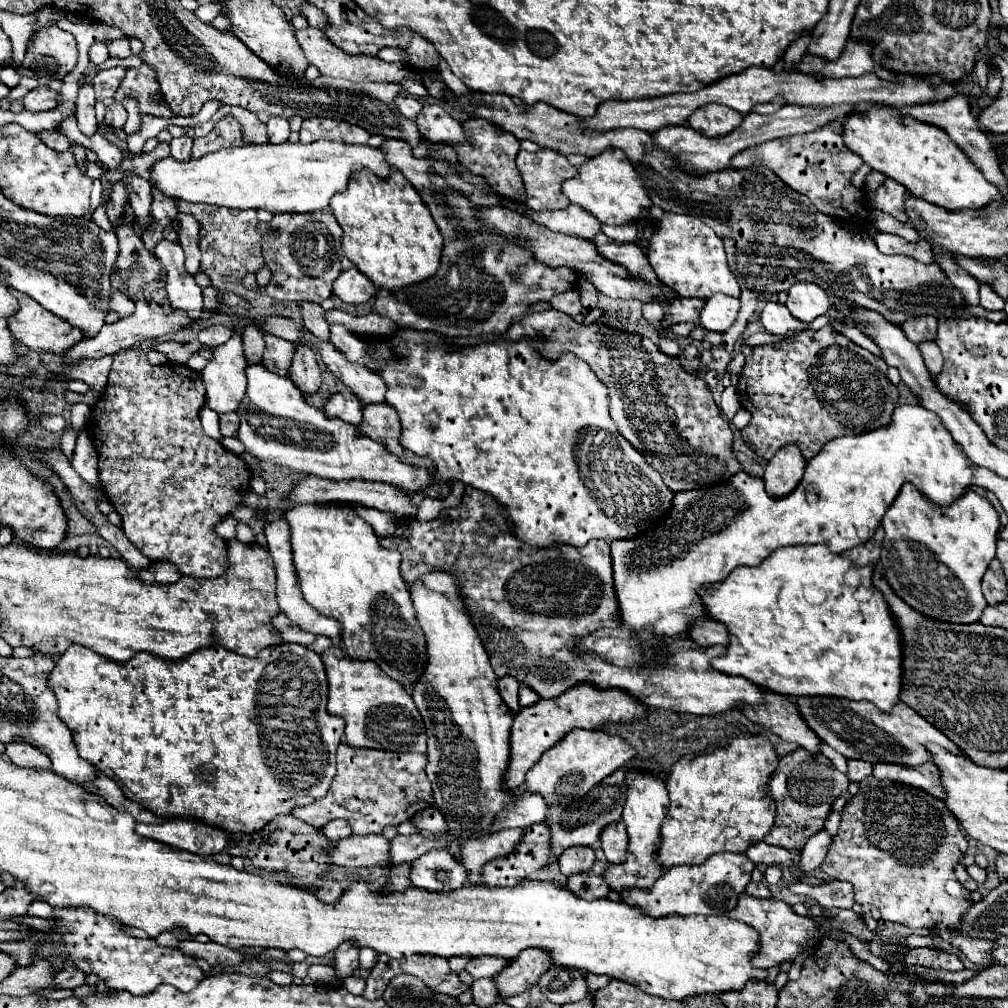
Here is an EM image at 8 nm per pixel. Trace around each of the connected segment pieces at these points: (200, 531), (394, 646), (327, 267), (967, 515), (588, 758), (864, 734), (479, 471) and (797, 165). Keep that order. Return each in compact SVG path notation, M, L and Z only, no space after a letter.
M126 349L114 353L108 387L100 403L92 407L86 429L94 435L94 445L98 449L102 489L122 515L126 537L150 561L170 561L182 575L212 579L228 569L228 541L214 529L242 503L252 475L238 455L204 433L198 419L202 405L204 383L200 373L178 363L156 367L148 363L144 351Z
M292 505L284 511L284 519L290 525L294 567L298 571L298 583L304 599L320 613L326 613L342 623L342 643L346 655L360 661L372 659L398 683L412 687L426 665L426 639L416 621L408 585L400 575L400 553L384 549L374 527L350 505Z
M324 211L314 213L282 213L270 221L272 227L280 231L280 237L268 237L262 245L262 257L266 267L272 271L270 285L278 289L266 289L266 295L276 301L312 301L322 303L332 295L332 283L342 271L342 247L340 237L342 229L336 223L334 215Z
M906 483L882 519L886 531L882 565L894 593L918 613L948 621L976 623L986 609L980 579L994 559L998 513L986 497L966 491L948 507L934 505L914 485Z
M574 729L560 743L548 749L542 759L526 773L526 787L530 793L540 793L548 809L554 805L568 805L584 797L604 777L624 767L630 759L634 759L634 755L636 751L618 735Z
M798 697L796 703L798 703L798 709L800 709L802 717L806 719L808 727L814 729L814 733L824 743L828 743L832 749L836 749L838 753L842 753L848 759L862 759L868 763L900 763L900 765L918 767L918 765L932 761L932 753L926 749L926 743L930 743L930 741L942 745L944 749L948 749L952 753L964 755L962 751L958 751L954 741L950 741L942 731L932 727L926 719L922 719L914 709L910 709L904 703L894 705L894 709L890 713L880 711L874 703L868 703L868 701L850 701L850 699L838 699L838 697Z
M332 325L332 327L330 327L330 341L334 343L334 347L336 347L348 361L360 363L360 365L364 365L364 367L370 367L372 363L378 363L378 365L380 365L378 375L384 379L384 383L386 383L386 387L388 387L388 391L386 391L386 403L390 403L390 405L398 411L398 417L400 417L400 423L402 423L402 435L400 435L402 447L410 449L410 451L416 453L418 457L430 457L430 459L434 461L434 465L436 465L436 475L438 475L438 479L442 477L442 481L462 481L462 483L466 483L466 485L470 485L470 487L474 487L474 489L492 493L492 497L494 497L500 505L506 507L508 517L510 517L510 521L512 521L514 527L516 527L516 537L520 537L524 543L528 543L528 545L538 545L538 547L546 547L546 545L552 547L552 545L558 545L558 543L568 543L568 545L580 547L580 545L586 545L590 539L626 539L626 537L634 537L634 535L646 531L646 529L652 525L652 521L662 519L662 517L668 513L668 509L672 507L672 497L674 497L674 493L662 483L662 477L646 463L646 459L644 459L640 453L634 453L634 447L618 433L618 429L614 427L614 423L612 423L612 419L610 419L610 413L608 413L608 389L602 385L602 381L598 381L598 377L594 375L594 371L592 371L582 359L574 357L572 353L562 353L558 359L546 359L546 357L536 349L534 341L526 341L524 337L520 337L518 341L492 341L492 343L478 343L478 345L452 345L452 343L446 341L444 335L434 335L434 333L430 333L430 331L416 331L416 329L398 329L396 335L394 335L394 339L398 339L396 345L400 345L400 341L404 341L404 345L406 345L404 357L402 357L402 359L382 359L382 357L376 357L376 355L378 355L378 347L380 347L380 345L376 345L376 339L358 337L358 335L350 333L348 329L344 329L344 327L340 327L340 325Z
M830 121L818 131L792 135L792 137L780 137L766 141L758 147L750 147L744 153L738 153L730 167L742 169L750 167L754 163L770 167L788 187L794 191L810 197L810 201L816 205L818 211L840 217L840 219L852 219L852 221L866 221L866 199L864 191L854 187L851 183L852 173L864 163L862 157L852 153L844 141L842 141L842 123Z

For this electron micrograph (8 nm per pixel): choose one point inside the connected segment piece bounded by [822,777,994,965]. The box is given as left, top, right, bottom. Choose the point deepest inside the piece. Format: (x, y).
(896, 844)

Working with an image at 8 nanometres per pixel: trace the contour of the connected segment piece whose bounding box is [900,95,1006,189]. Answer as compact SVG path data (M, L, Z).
M966 95L942 101L942 103L926 103L926 105L918 105L918 107L906 107L900 109L902 115L910 115L910 117L918 117L920 121L928 121L932 125L940 125L940 129L944 129L958 145L960 149L978 165L978 169L984 173L984 177L996 185L998 189L1006 189L1006 179L1002 177L1002 171L998 169L998 159L994 157L994 149L988 149L990 139L984 131L980 131L972 111L970 111L970 99Z

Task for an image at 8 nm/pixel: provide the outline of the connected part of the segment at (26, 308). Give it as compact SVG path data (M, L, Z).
M16 289L10 291L20 301L20 309L18 313L10 315L8 329L26 347L38 353L64 353L78 341L82 341L84 335L78 327L72 327L68 321L62 321L60 317L54 317L54 313L42 309L42 305L38 305L32 297L26 297Z

